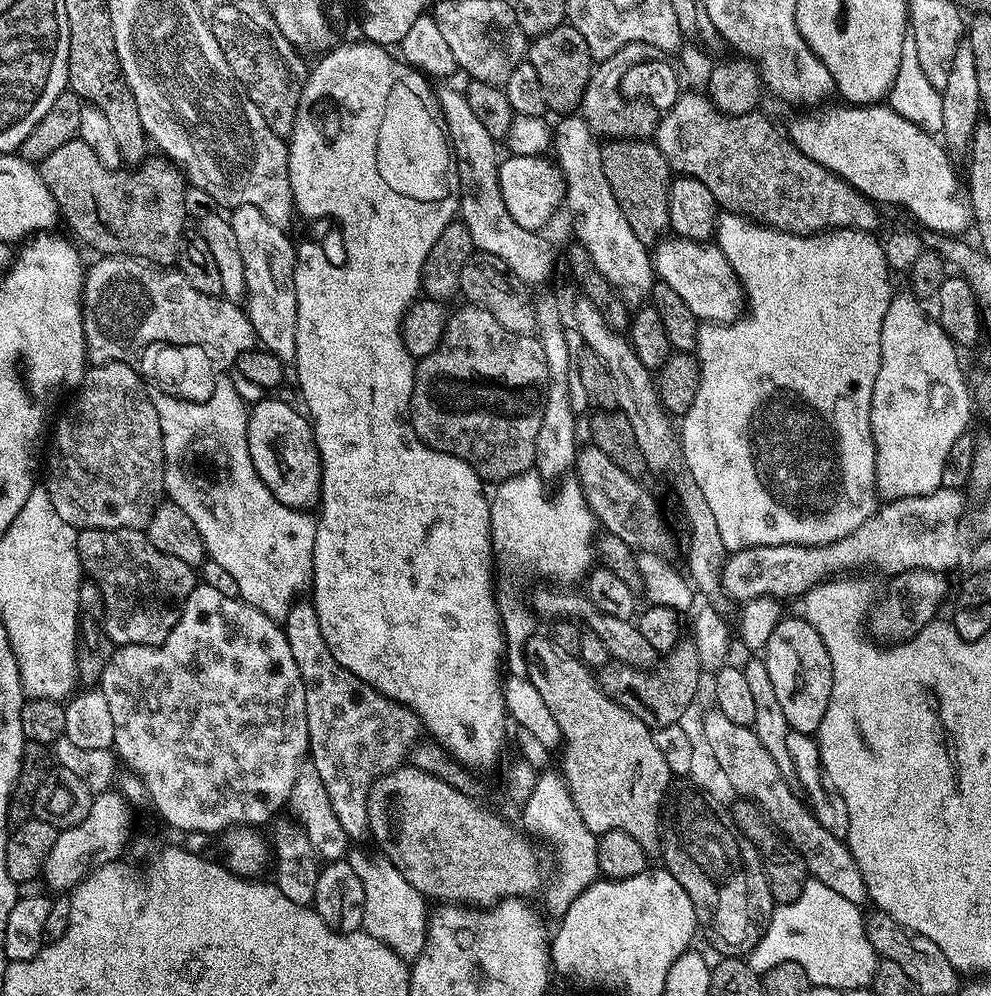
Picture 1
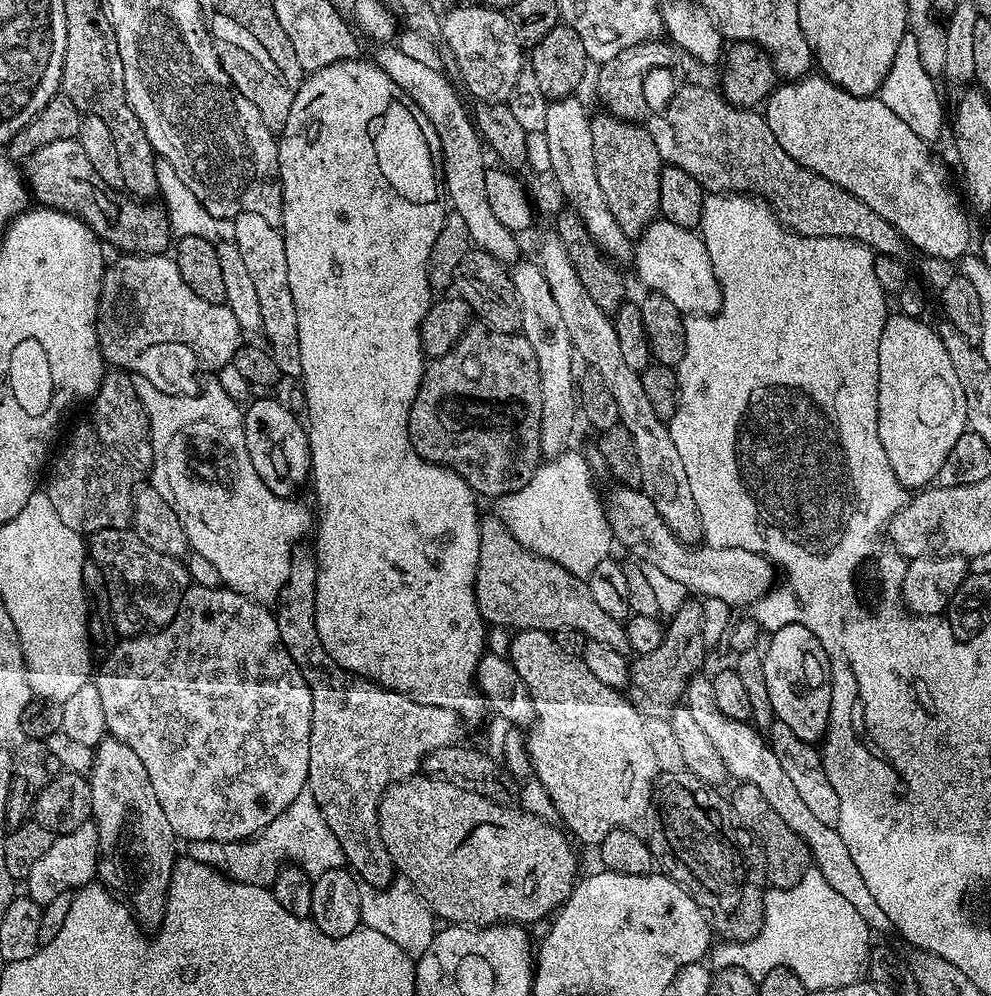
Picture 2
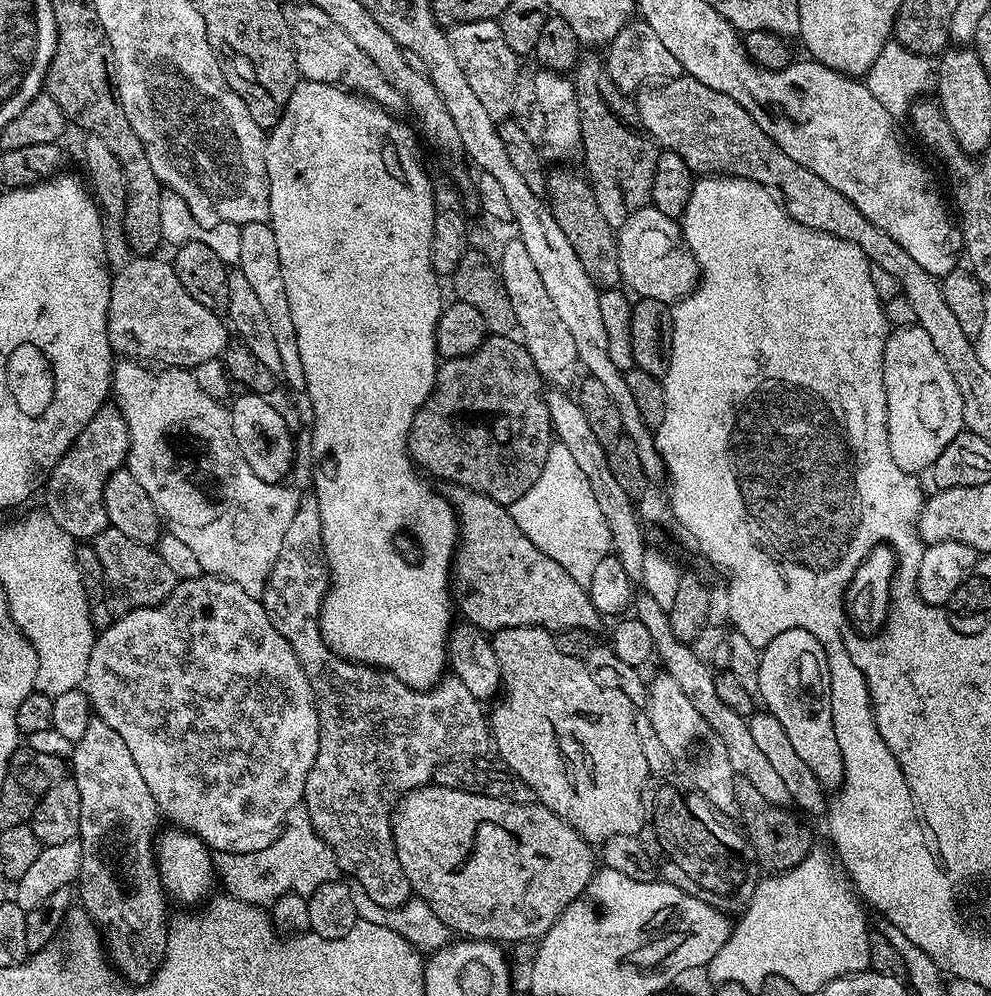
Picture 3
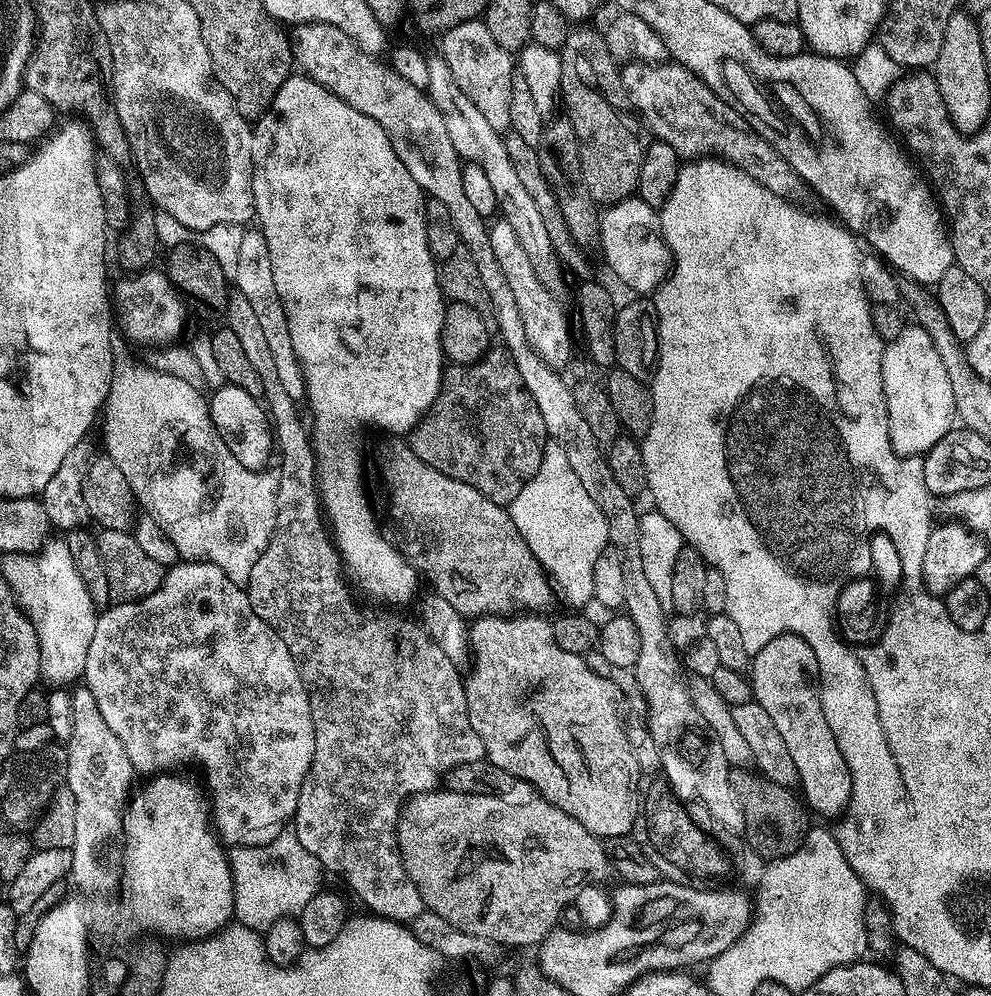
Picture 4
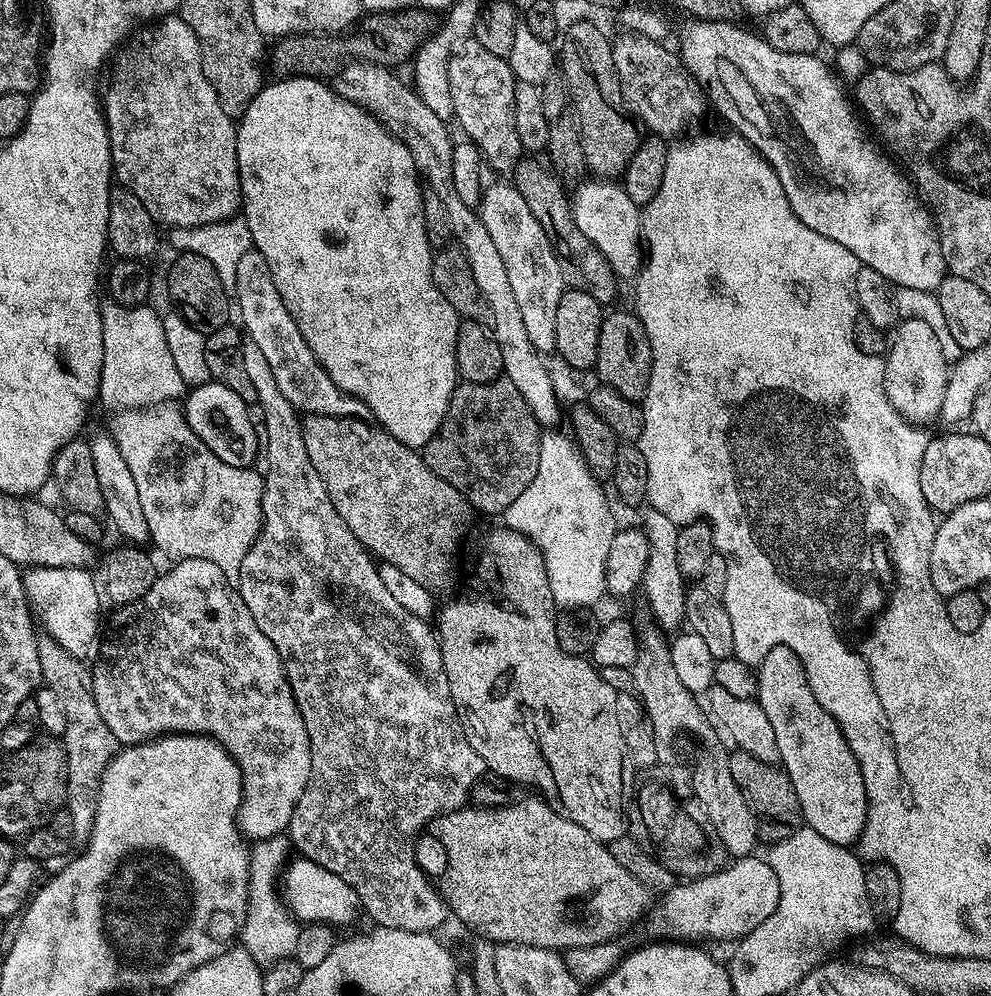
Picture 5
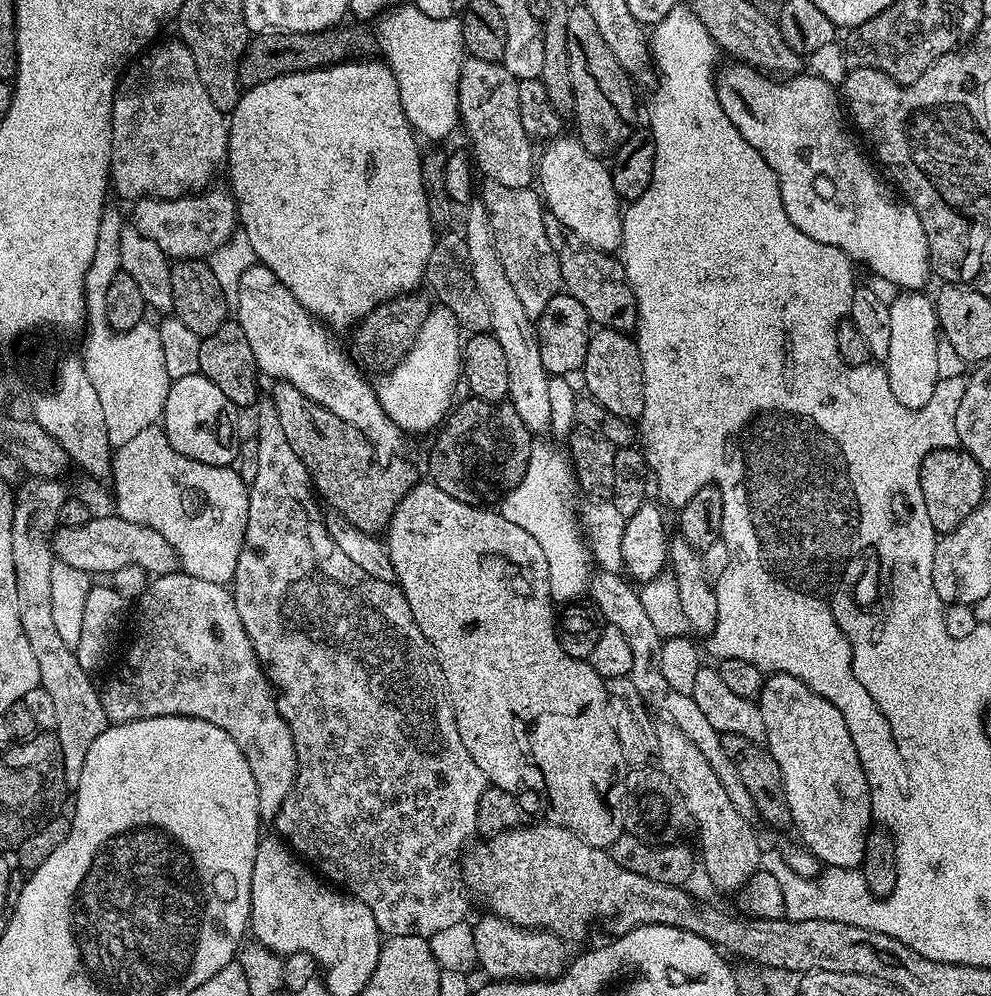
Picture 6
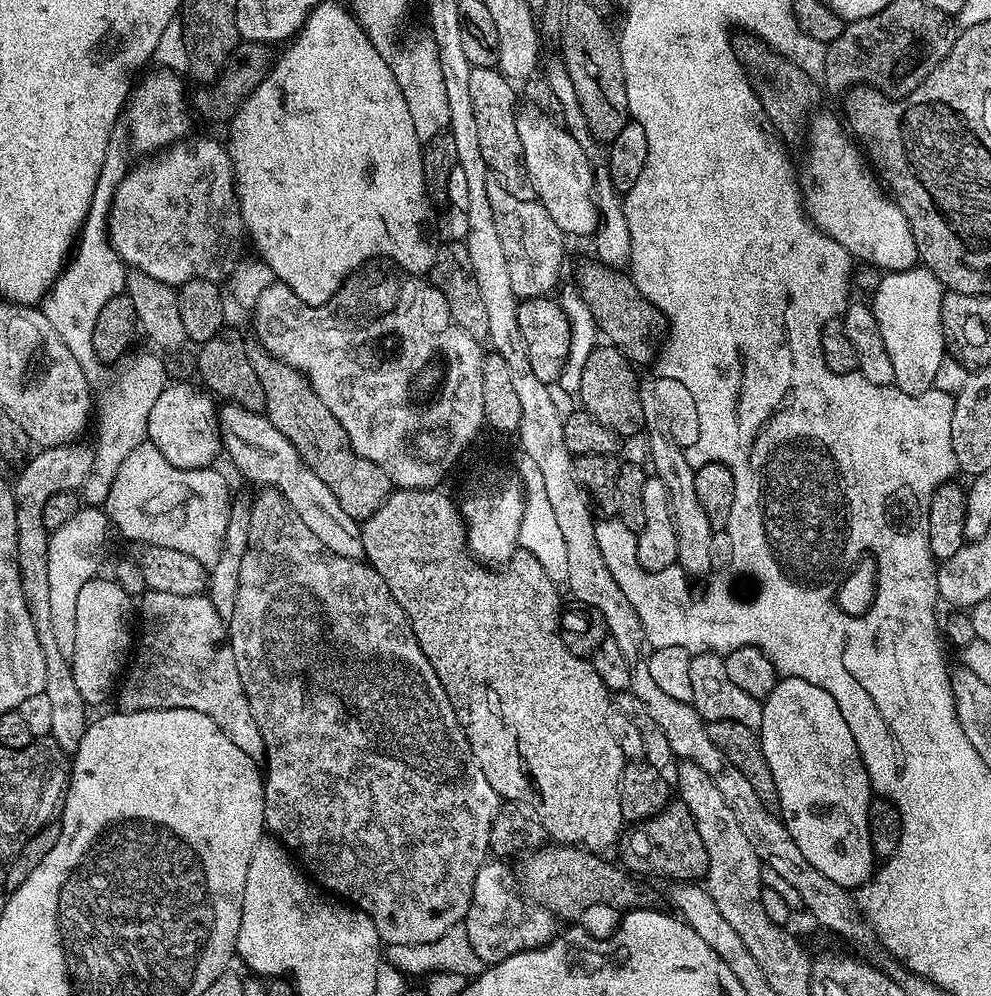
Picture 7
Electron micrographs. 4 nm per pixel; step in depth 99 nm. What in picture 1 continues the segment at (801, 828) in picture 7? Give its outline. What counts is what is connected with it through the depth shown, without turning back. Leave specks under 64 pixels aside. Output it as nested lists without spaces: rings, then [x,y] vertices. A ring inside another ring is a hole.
[[[799,615],[788,616],[776,621],[772,627],[772,633],[766,645],[766,653],[763,657],[766,670],[770,674],[770,682],[774,685],[774,694],[778,696],[778,702],[782,706],[782,714],[786,714],[786,722],[789,729],[794,732],[807,732],[815,734],[820,730],[822,714],[826,714],[826,706],[832,701],[832,663],[830,654],[826,650],[824,640],[810,626],[810,622]]]

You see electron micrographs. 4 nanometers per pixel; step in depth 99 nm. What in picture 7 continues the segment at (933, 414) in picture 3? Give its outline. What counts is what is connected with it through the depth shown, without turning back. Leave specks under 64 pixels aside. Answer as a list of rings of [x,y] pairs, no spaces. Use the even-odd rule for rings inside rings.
[[[926,267],[919,270],[907,268],[901,272],[881,275],[880,288],[870,300],[870,307],[880,321],[880,333],[886,342],[886,354],[894,365],[894,384],[903,392],[919,394],[929,391],[935,385],[935,375],[946,355],[946,341],[942,326],[942,298],[946,289],[940,280]]]

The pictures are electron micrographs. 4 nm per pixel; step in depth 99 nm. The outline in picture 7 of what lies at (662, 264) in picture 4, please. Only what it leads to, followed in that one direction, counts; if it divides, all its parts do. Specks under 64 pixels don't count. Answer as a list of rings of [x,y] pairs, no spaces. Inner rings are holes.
[[[524,106],[517,111],[518,142],[522,142],[524,171],[536,191],[536,199],[546,206],[550,218],[569,237],[591,237],[600,224],[593,195],[593,161],[589,153],[574,140],[563,123],[543,116],[539,110]]]

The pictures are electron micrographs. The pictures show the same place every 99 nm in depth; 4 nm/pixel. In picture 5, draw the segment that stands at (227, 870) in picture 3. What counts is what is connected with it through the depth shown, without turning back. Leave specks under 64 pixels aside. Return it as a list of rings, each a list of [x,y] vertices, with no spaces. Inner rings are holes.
[[[284,834],[255,841],[248,853],[248,913],[238,940],[258,966],[271,966],[291,957],[298,946],[301,925],[288,911],[278,887],[289,859],[290,841]]]

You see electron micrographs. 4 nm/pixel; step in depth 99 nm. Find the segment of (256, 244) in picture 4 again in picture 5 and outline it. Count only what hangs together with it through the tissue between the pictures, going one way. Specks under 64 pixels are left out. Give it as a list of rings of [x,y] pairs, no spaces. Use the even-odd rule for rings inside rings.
[[[253,250],[242,254],[242,259],[238,262],[238,270],[236,271],[234,304],[235,307],[236,304],[240,307],[241,321],[239,320],[239,323],[242,325],[247,339],[258,346],[258,350],[262,350],[266,362],[270,362],[270,370],[274,373],[274,382],[278,382],[278,390],[282,390],[286,402],[290,402],[297,413],[310,416],[355,416],[357,420],[369,419],[368,407],[361,400],[357,400],[355,396],[343,392],[332,381],[330,374],[326,374],[326,370],[320,365],[320,361],[314,358],[310,346],[306,346],[306,338],[302,338],[302,330],[298,330],[294,318],[282,302],[282,298],[278,294],[278,286],[274,286],[274,278],[270,274],[261,252]]]

